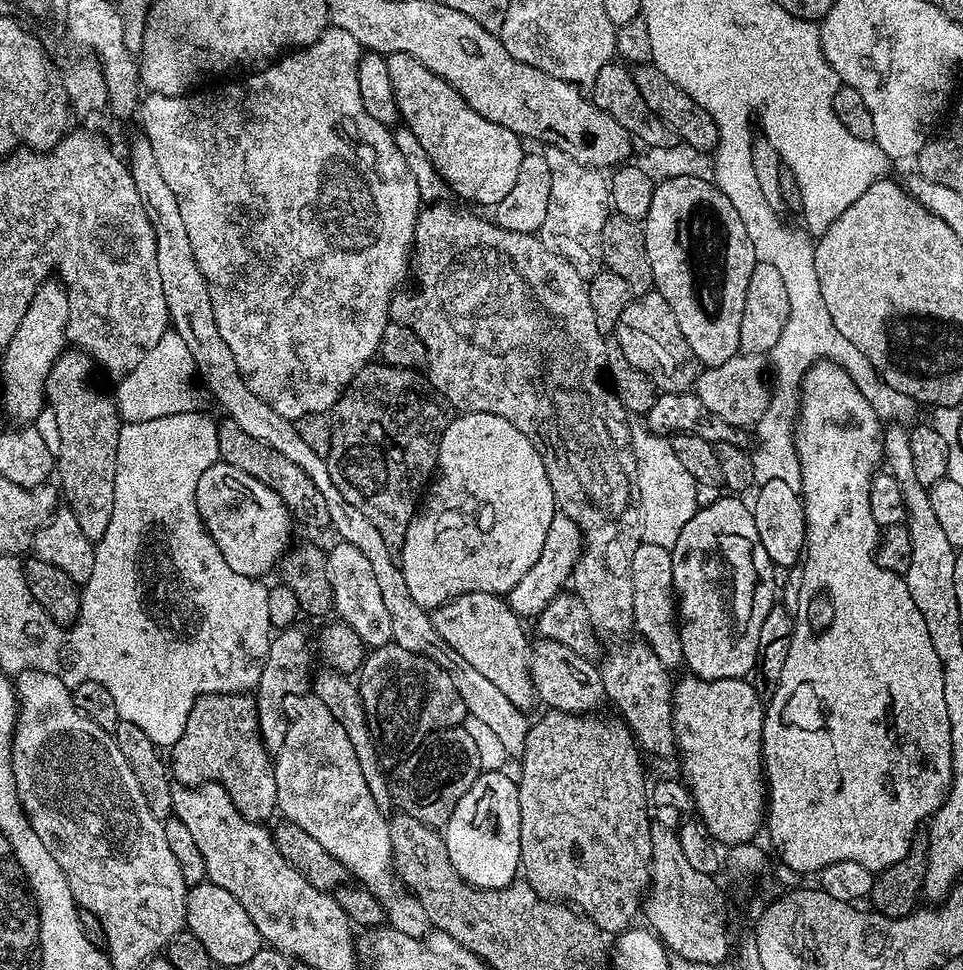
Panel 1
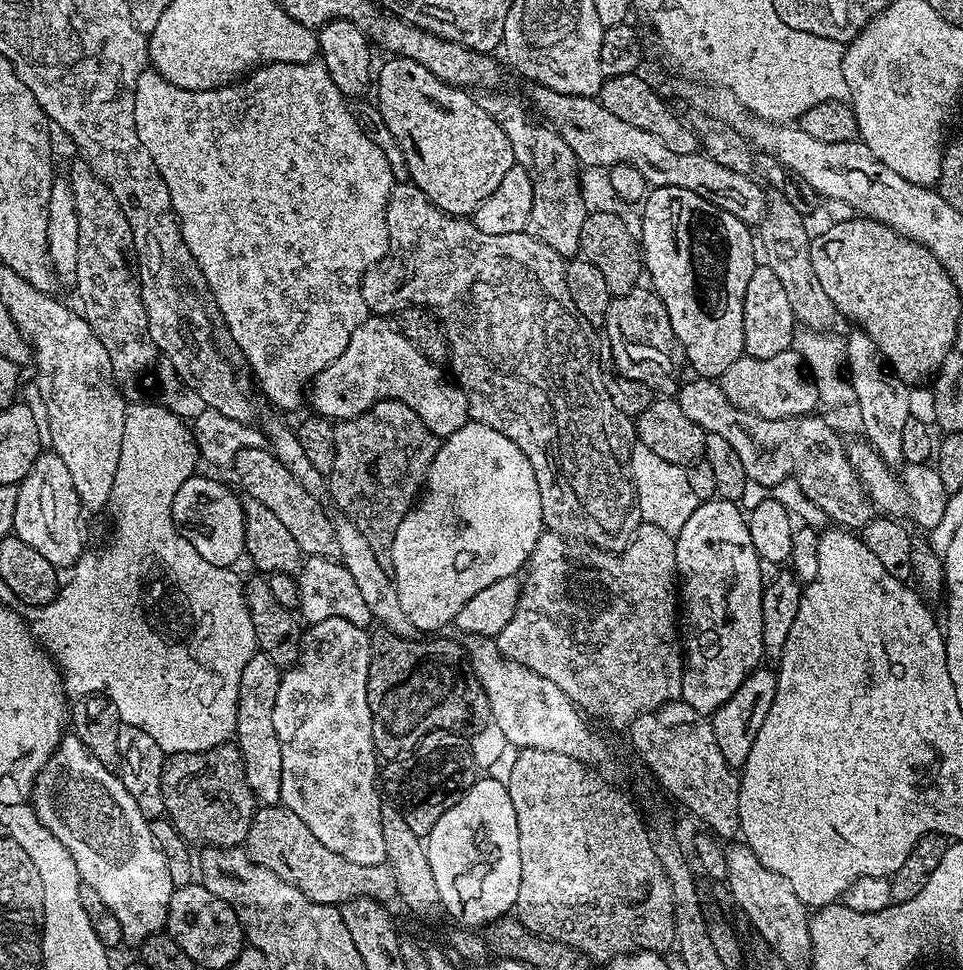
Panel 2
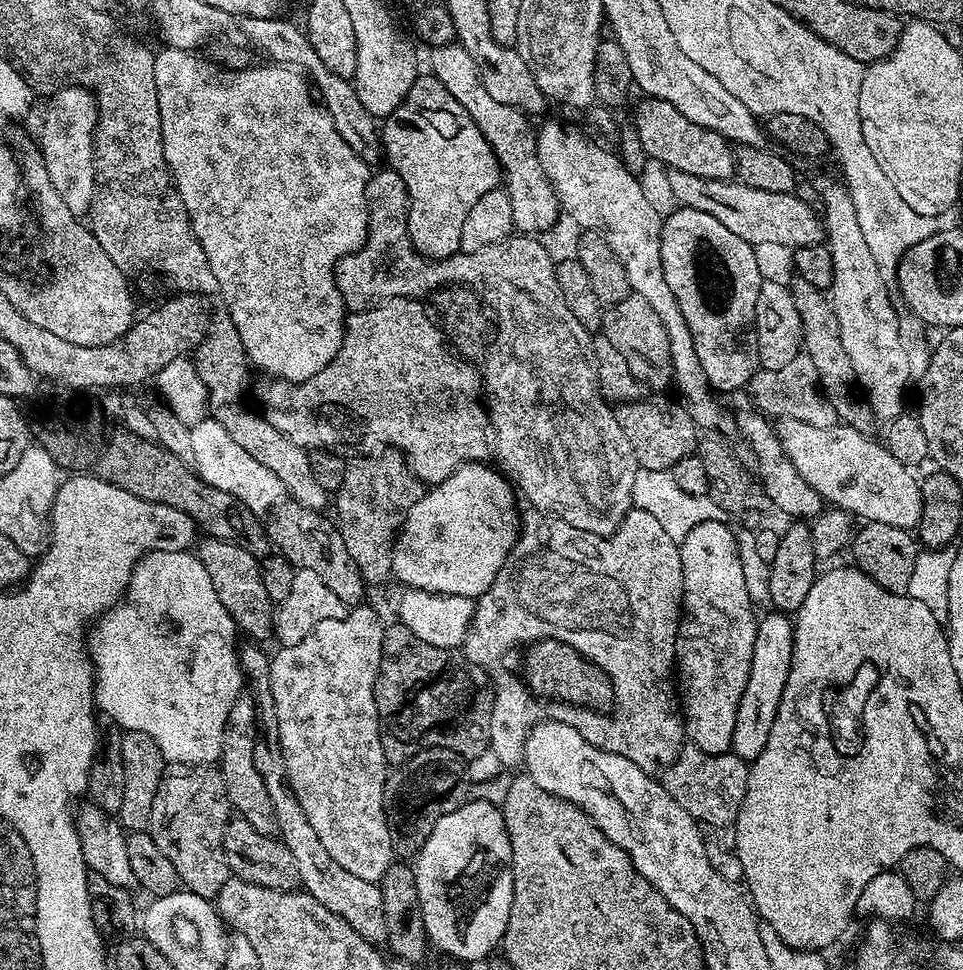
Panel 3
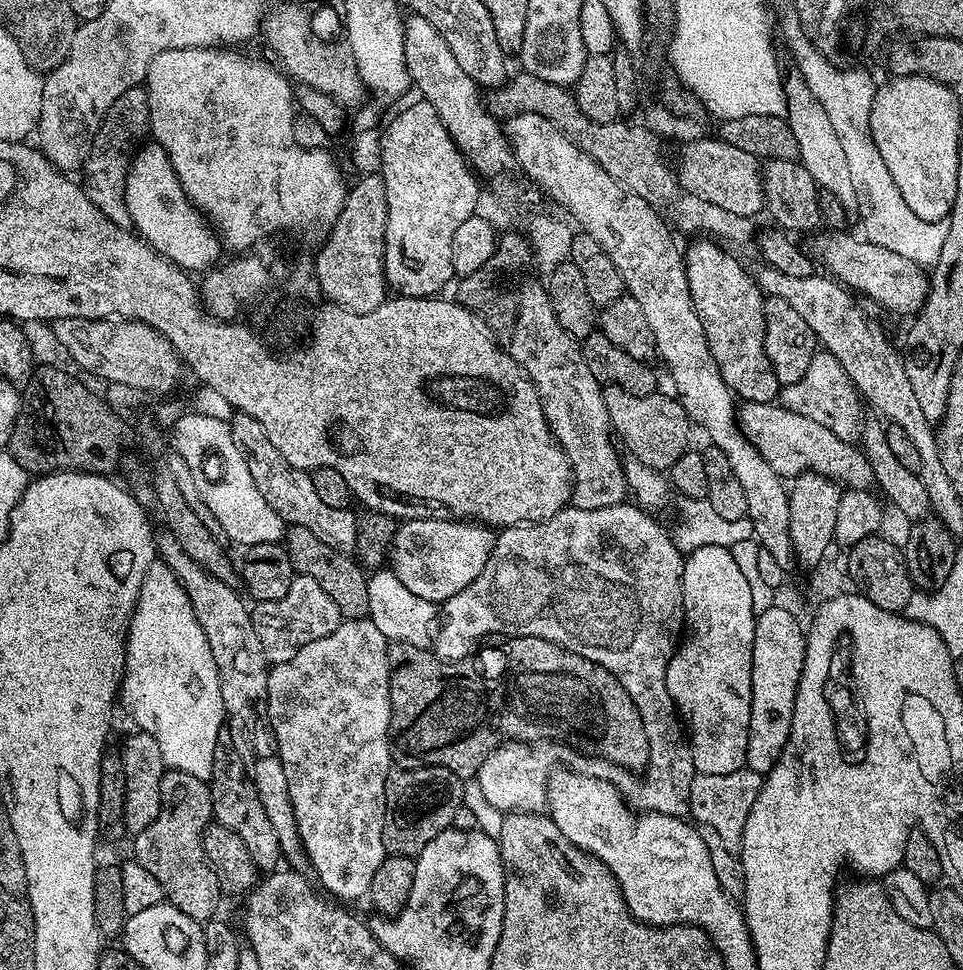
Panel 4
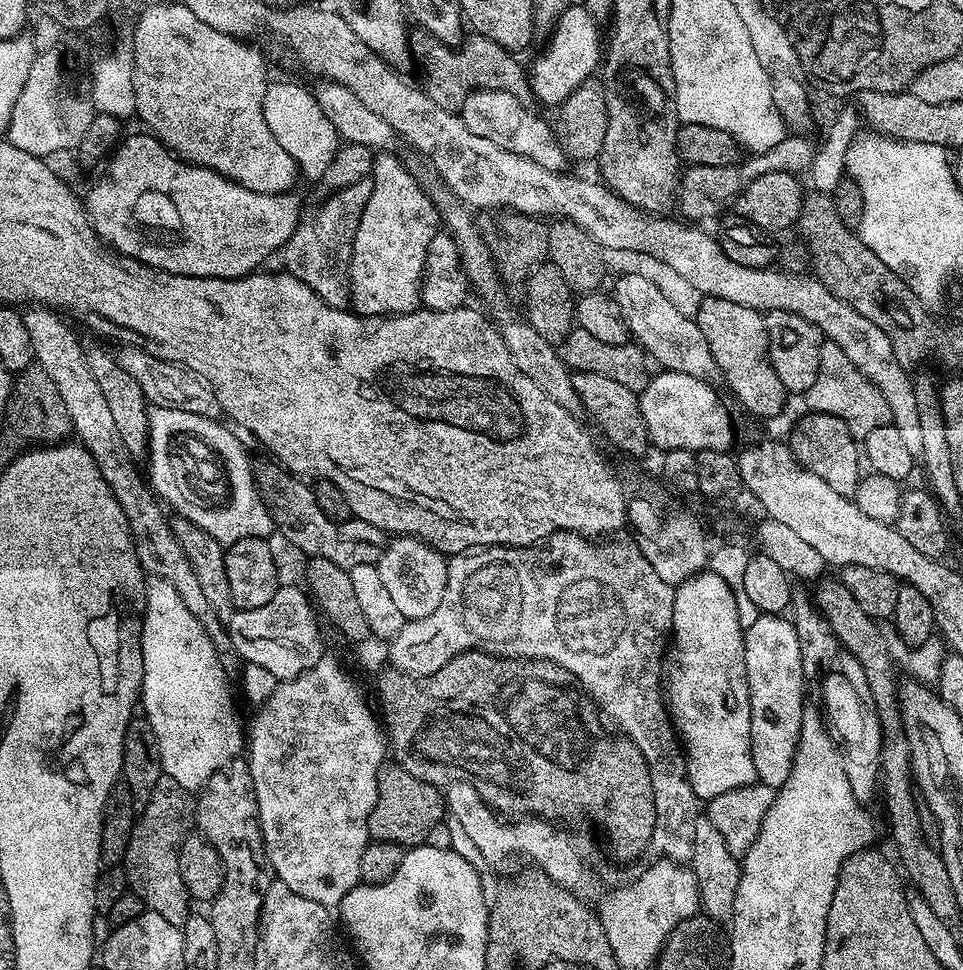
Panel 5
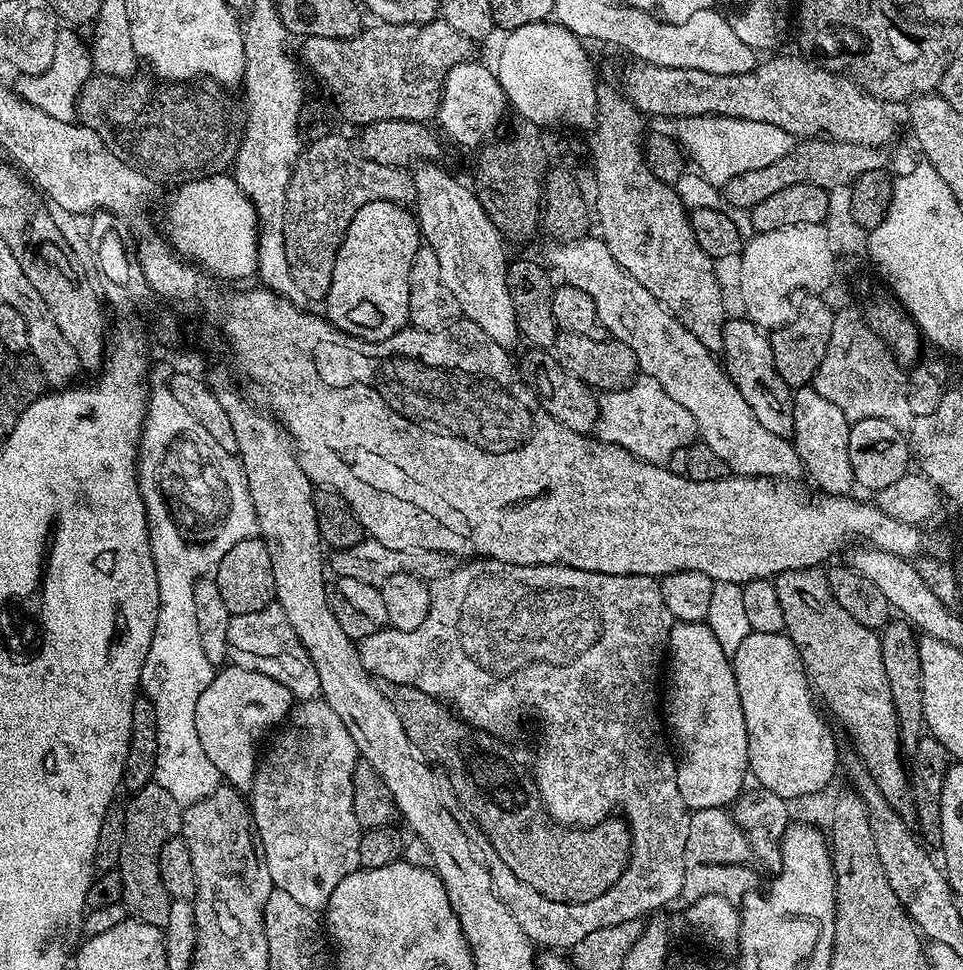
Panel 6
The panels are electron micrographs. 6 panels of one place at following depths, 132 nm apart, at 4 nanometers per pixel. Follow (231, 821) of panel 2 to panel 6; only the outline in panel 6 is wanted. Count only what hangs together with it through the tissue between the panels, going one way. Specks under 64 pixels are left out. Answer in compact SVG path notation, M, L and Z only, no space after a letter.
M155 782L131 793L132 801L124 808L124 841L118 871L122 878L122 901L129 917L163 929L170 918L173 899L162 886L160 855L162 846L170 838L181 835L184 826L184 808L168 791Z

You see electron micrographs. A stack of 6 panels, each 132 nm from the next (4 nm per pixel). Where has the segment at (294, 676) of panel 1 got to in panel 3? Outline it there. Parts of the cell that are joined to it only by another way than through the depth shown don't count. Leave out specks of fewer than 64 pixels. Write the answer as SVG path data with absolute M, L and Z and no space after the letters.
M241 694L234 706L230 706L230 714L226 718L226 726L222 734L222 750L218 767L224 775L226 794L231 811L239 819L250 822L258 834L276 836L278 822L274 814L274 802L270 802L270 794L262 782L262 774L258 774L258 766L254 766L254 750L258 743L258 713L256 701L251 695Z

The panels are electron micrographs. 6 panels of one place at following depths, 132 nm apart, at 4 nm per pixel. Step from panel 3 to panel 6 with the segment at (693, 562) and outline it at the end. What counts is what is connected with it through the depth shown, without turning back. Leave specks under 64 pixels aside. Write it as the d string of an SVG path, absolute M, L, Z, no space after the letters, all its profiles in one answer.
M673 623L668 635L662 716L667 731L674 740L676 735L680 743L676 762L678 794L682 794L682 802L690 810L728 808L745 791L744 779L747 781L750 776L746 718L742 714L736 668L731 662L706 623Z

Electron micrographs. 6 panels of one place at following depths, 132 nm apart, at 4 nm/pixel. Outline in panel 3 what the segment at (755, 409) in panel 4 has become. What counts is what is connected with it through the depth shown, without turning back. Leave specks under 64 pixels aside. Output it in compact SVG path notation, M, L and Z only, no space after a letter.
M780 420L776 437L782 442L794 470L806 478L822 500L846 510L864 522L886 522L886 526L915 529L922 518L920 480L909 465L898 462L879 439L837 422L834 426L810 426L801 420Z

